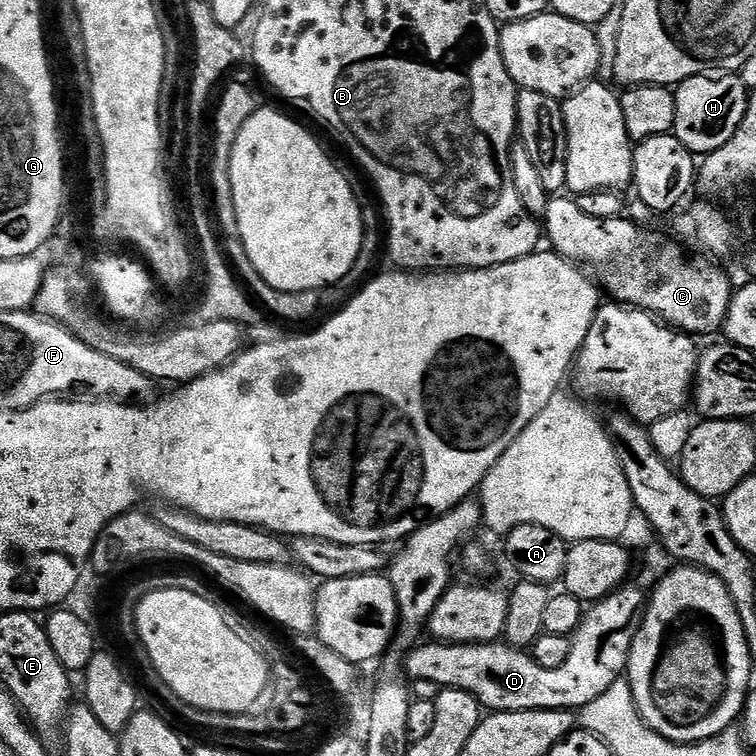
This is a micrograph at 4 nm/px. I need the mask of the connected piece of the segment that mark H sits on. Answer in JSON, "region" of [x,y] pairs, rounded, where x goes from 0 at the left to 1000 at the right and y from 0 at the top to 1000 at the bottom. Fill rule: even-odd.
{"region":[[[974,98],[919,101],[893,118],[894,167],[892,177],[918,204],[935,204],[960,193],[987,151],[992,118]]]}

